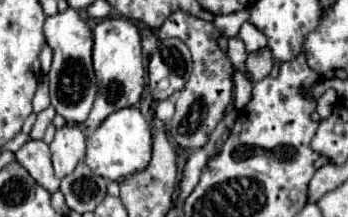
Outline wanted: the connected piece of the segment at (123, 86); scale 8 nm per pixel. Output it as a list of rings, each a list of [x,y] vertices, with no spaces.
[[[106,18],[92,28],[92,36],[94,36],[92,60],[94,60],[94,74],[100,92],[94,100],[92,114],[84,124],[88,130],[96,128],[112,112],[126,106],[136,106],[140,102],[140,94],[144,90],[144,76],[146,76],[142,64],[142,50],[140,50],[140,32],[130,20]]]

